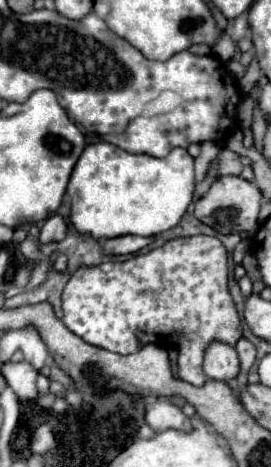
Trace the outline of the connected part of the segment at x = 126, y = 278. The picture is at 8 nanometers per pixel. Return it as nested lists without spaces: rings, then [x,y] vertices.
[[[216,236],[176,238],[126,262],[80,266],[62,290],[62,310],[62,322],[76,336],[122,356],[138,352],[144,344],[179,346],[178,375],[194,386],[208,380],[202,372],[204,348],[212,340],[234,346],[242,336],[240,316],[228,292],[226,250]]]

